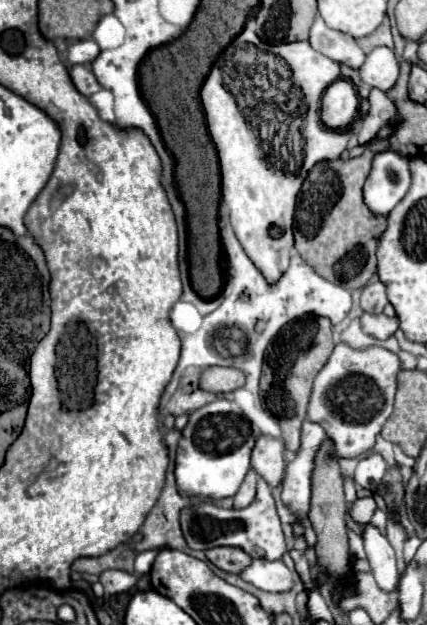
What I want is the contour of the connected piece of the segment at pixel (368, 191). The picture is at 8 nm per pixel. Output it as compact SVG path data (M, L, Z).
M393 151L379 153L365 181L365 203L373 213L389 215L411 185L409 161Z

